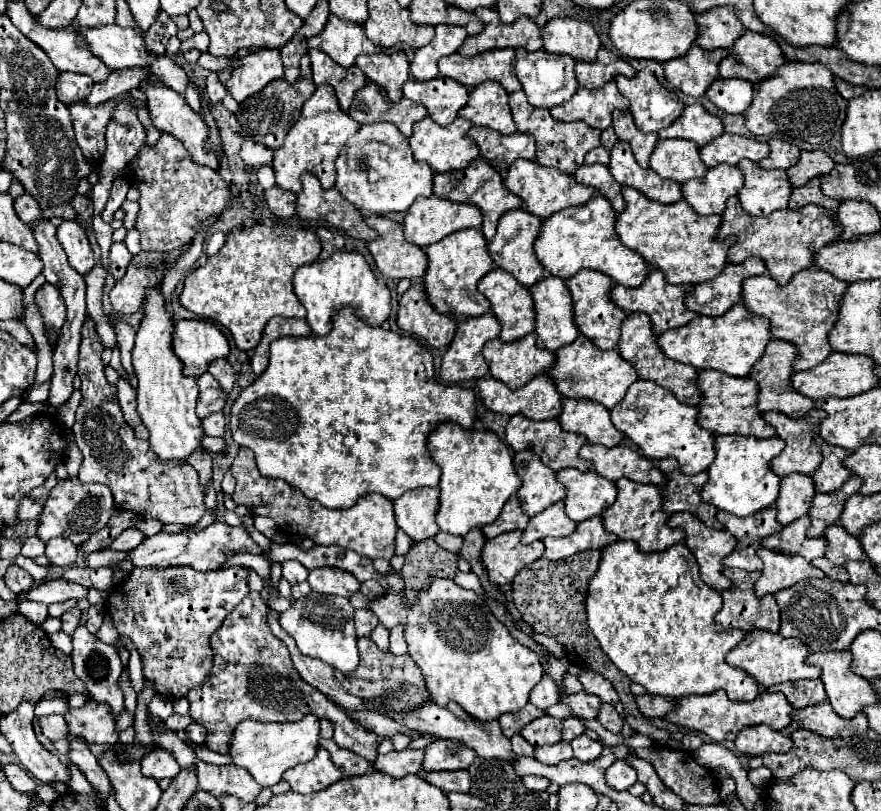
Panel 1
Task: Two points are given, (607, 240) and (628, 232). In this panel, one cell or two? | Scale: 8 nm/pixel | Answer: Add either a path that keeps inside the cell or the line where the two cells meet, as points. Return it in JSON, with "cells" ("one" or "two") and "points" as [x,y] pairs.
{"cells":"two","points":[[617,214],[615,228],[620,241],[631,250],[634,249],[635,252],[640,253],[645,262],[648,262],[651,267]]}

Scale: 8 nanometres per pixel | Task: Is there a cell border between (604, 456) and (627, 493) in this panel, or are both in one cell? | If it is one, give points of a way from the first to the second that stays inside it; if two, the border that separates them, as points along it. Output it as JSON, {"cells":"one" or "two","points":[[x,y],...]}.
{"cells":"two","points":[[615,482],[618,481],[618,479],[626,478],[630,481],[635,481],[636,483],[652,484],[657,485],[661,488]]}

